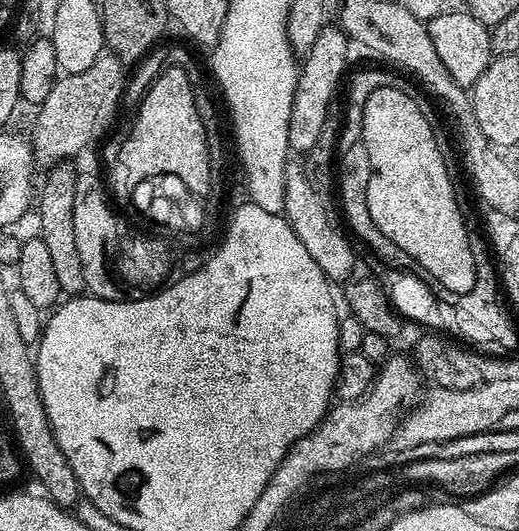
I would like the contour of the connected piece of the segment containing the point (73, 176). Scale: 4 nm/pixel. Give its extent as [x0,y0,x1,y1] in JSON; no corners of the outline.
[36,161,86,297]

